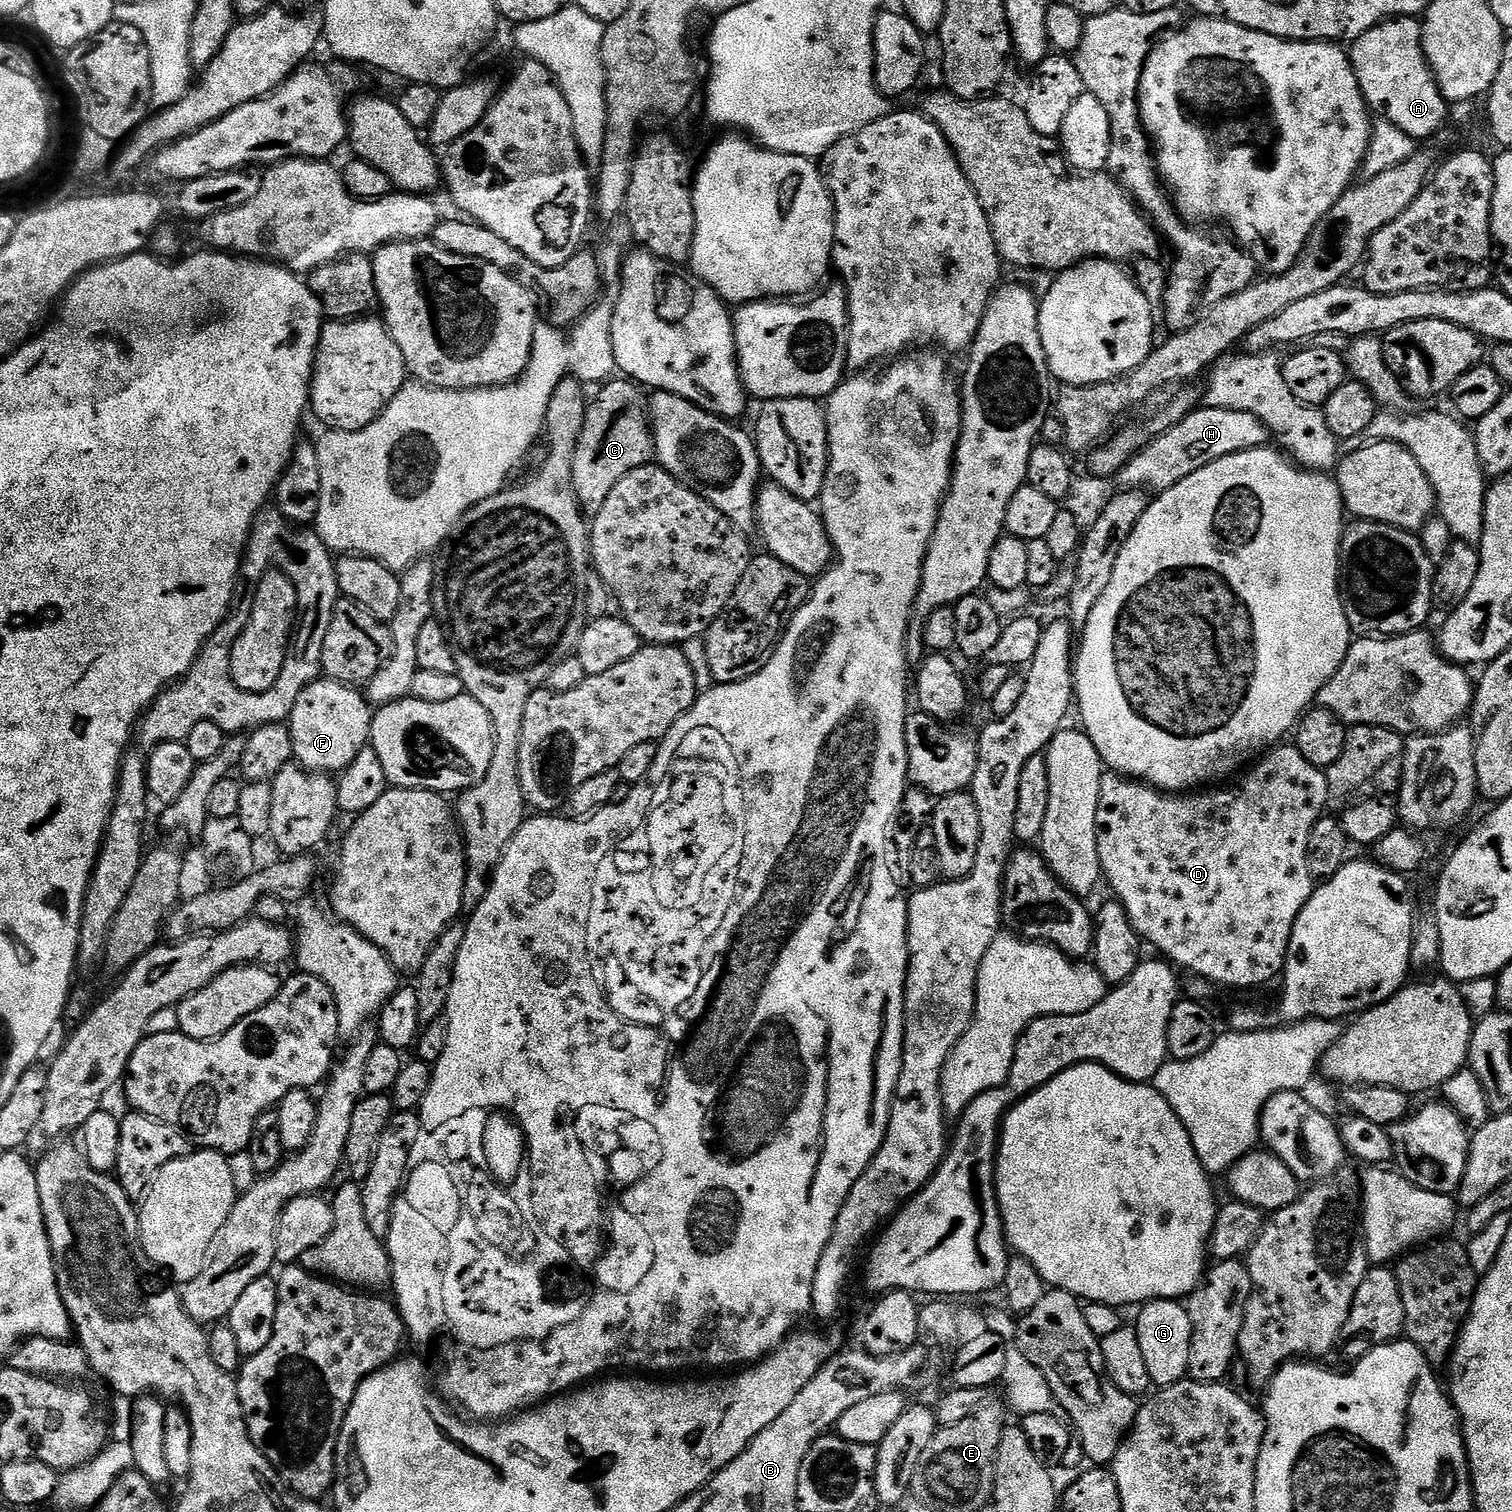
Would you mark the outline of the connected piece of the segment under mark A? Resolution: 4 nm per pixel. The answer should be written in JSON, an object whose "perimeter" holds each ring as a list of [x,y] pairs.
{"perimeter":[[[1402,16],[1375,24],[1366,34],[1351,41],[1352,69],[1358,78],[1360,93],[1379,119],[1394,122],[1398,130],[1424,142],[1439,130],[1450,116],[1450,104],[1440,92],[1420,44],[1419,19]]]}

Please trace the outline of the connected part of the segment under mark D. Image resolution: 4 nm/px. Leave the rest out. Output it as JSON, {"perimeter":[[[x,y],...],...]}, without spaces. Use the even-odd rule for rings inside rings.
{"perimeter":[[[1273,747],[1267,754],[1261,755],[1247,769],[1249,772],[1245,780],[1240,780],[1233,788],[1224,788],[1221,792],[1196,790],[1191,794],[1165,794],[1151,784],[1121,776],[1119,772],[1111,770],[1105,771],[1102,778],[1102,786],[1098,794],[1096,833],[1100,871],[1106,884],[1108,880],[1109,886],[1112,887],[1111,895],[1119,900],[1126,910],[1141,941],[1148,943],[1149,940],[1161,952],[1157,953],[1171,961],[1177,969],[1185,968],[1186,971],[1192,972],[1188,974],[1193,977],[1207,980],[1216,986],[1225,984],[1228,988],[1256,988],[1259,984],[1270,983],[1275,976],[1277,979],[1284,970],[1294,922],[1302,906],[1306,906],[1314,891],[1314,881],[1308,869],[1310,830],[1314,830],[1314,822],[1318,822],[1328,808],[1328,778],[1321,769],[1306,762],[1306,758],[1302,758],[1302,754],[1296,747],[1284,747]]]}

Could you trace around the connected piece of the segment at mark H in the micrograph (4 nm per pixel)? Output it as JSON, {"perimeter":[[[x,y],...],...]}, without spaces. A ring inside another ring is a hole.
{"perimeter":[[[1200,406],[1182,417],[1174,427],[1166,429],[1163,434],[1150,441],[1141,452],[1136,453],[1120,469],[1119,487],[1124,490],[1151,490],[1159,494],[1218,458],[1226,458],[1230,454],[1245,452],[1251,448],[1265,447],[1269,440],[1268,429],[1262,421],[1254,418],[1254,414]]]}

